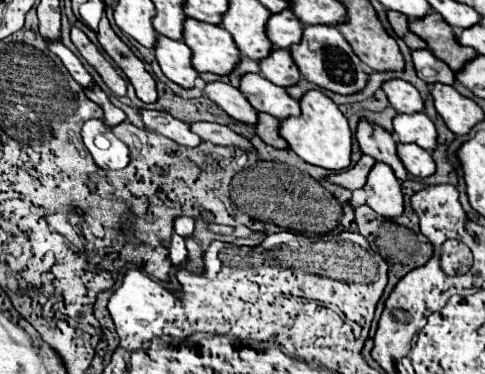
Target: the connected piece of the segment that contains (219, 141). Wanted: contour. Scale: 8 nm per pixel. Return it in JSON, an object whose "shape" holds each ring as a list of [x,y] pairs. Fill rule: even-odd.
{"shape":[[[192,123],[192,131],[202,137],[202,141],[210,141],[214,145],[238,145],[242,149],[252,149],[250,141],[236,135],[232,129],[218,123]]]}

